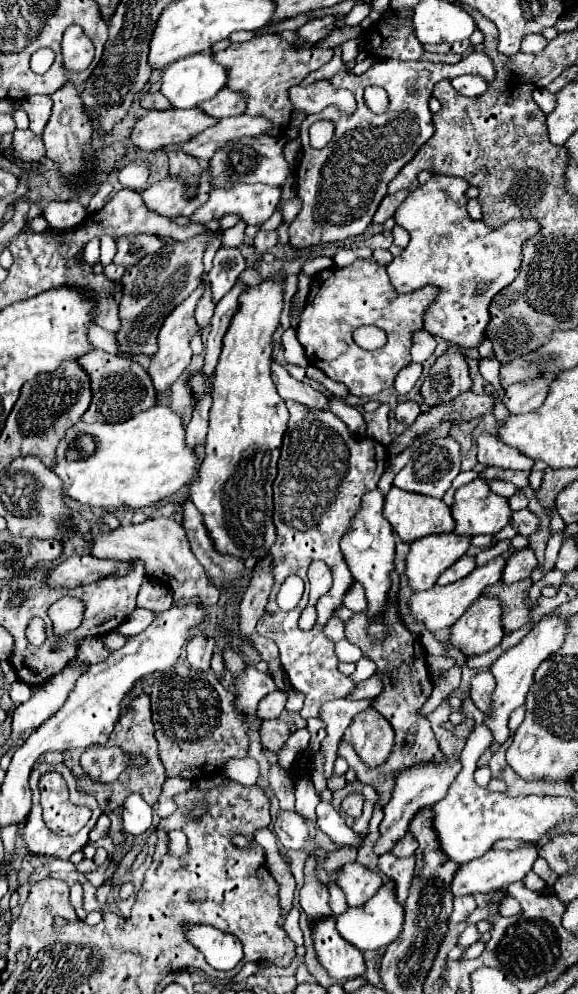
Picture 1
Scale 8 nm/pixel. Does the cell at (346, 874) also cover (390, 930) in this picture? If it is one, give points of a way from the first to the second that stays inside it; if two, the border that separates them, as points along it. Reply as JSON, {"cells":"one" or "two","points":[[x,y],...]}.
{"cells":"two","points":[[348,907],[363,906],[367,901],[370,901],[372,899],[372,896],[376,895],[376,892],[379,890],[379,887],[383,884]]}

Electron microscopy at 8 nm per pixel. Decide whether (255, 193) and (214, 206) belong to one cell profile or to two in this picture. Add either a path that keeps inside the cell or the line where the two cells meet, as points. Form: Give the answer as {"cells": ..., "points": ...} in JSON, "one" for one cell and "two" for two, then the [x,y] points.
{"cells":"one","points":[[252,197]]}

